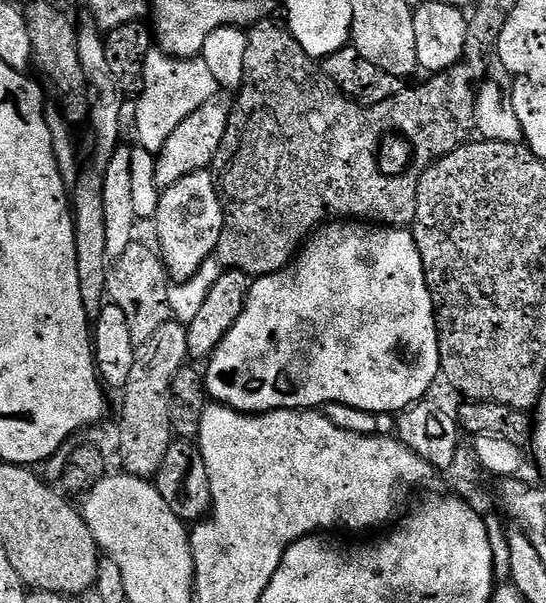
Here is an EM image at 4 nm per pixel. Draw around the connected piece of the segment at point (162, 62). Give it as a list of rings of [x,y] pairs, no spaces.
[[[152,51],[145,59],[138,93],[139,102],[135,105],[135,133],[139,136],[137,145],[157,155],[161,147],[165,147],[165,139],[169,139],[169,135],[173,135],[173,131],[177,131],[177,127],[181,127],[181,123],[185,123],[185,119],[201,107],[201,103],[216,96],[217,86],[203,60],[168,57],[162,51]]]

